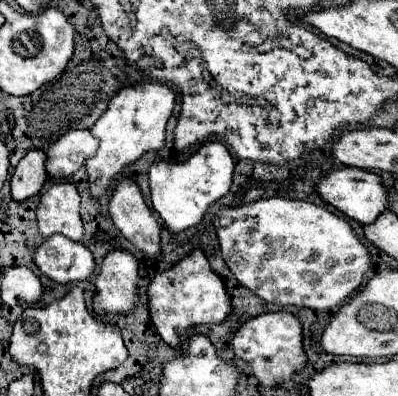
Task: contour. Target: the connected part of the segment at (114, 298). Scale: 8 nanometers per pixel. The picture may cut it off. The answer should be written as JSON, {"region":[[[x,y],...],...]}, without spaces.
{"region":[[[114,249],[106,253],[100,273],[96,275],[94,311],[104,313],[128,313],[134,309],[138,295],[138,261],[126,249]]]}

